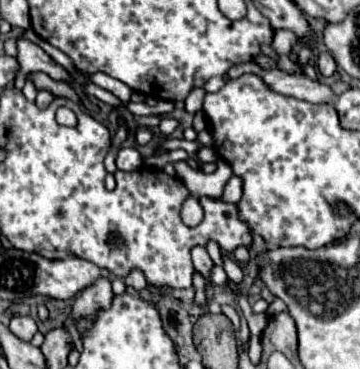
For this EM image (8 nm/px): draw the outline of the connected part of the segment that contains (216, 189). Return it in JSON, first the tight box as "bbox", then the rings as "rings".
{"bbox":[174,159,232,199],"rings":[[[218,159],[216,161],[216,171],[206,175],[204,171],[194,171],[188,167],[186,161],[176,161],[174,163],[176,175],[184,181],[184,185],[190,189],[190,193],[194,195],[204,195],[210,199],[218,199],[224,191],[224,185],[228,183],[228,179],[232,177],[232,169],[226,161]]]}

